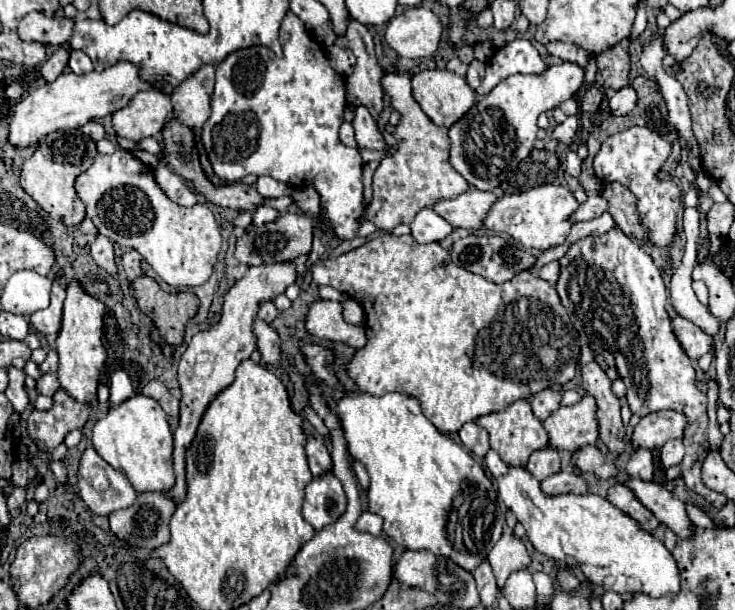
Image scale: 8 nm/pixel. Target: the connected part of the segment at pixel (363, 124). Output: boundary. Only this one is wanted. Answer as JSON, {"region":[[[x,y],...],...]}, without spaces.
{"region":[[[358,105],[354,111],[354,121],[352,127],[356,131],[356,141],[358,147],[366,147],[366,149],[376,149],[382,151],[384,149],[384,139],[382,133],[378,131],[372,115],[366,111],[366,107]]]}

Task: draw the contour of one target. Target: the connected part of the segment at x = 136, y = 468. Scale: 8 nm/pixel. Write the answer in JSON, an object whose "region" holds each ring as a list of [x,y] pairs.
{"region":[[[134,395],[124,403],[110,407],[94,425],[92,445],[98,455],[116,471],[122,471],[138,493],[166,493],[174,485],[172,471],[172,431],[164,409],[146,395]]]}

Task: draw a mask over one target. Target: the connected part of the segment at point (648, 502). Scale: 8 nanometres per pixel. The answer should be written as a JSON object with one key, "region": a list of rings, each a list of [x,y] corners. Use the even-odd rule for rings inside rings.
{"region":[[[628,477],[624,481],[626,487],[634,491],[638,501],[650,509],[656,519],[664,525],[668,525],[674,533],[686,537],[692,531],[692,523],[684,511],[684,503],[666,487],[654,483],[654,481],[642,481],[642,479],[632,479]]]}

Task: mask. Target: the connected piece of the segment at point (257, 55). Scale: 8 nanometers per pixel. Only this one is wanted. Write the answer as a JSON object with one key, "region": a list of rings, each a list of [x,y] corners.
{"region":[[[288,11],[284,21],[282,21],[282,27],[280,27],[280,45],[284,49],[284,55],[282,57],[276,57],[274,51],[266,51],[264,47],[246,47],[246,49],[238,49],[234,53],[230,53],[222,63],[218,63],[216,67],[216,87],[214,87],[214,93],[212,93],[212,101],[210,101],[210,107],[212,107],[212,115],[210,119],[204,123],[202,127],[202,143],[204,143],[204,149],[208,153],[208,159],[210,159],[210,165],[214,169],[214,175],[224,181],[224,183],[236,183],[236,181],[242,181],[246,175],[268,175],[272,179],[278,179],[282,183],[288,183],[290,187],[300,187],[300,185],[312,185],[316,187],[316,191],[320,193],[320,203],[322,207],[326,209],[326,217],[334,229],[334,233],[340,237],[340,239],[354,239],[356,237],[356,231],[360,227],[358,219],[364,211],[364,185],[362,185],[362,157],[358,153],[358,149],[352,149],[352,147],[346,147],[340,143],[338,139],[338,129],[342,125],[342,115],[344,115],[344,109],[346,109],[346,83],[344,83],[344,77],[340,73],[336,73],[330,63],[328,63],[328,57],[324,53],[324,47],[312,39],[304,27],[304,23],[292,13]]]}

